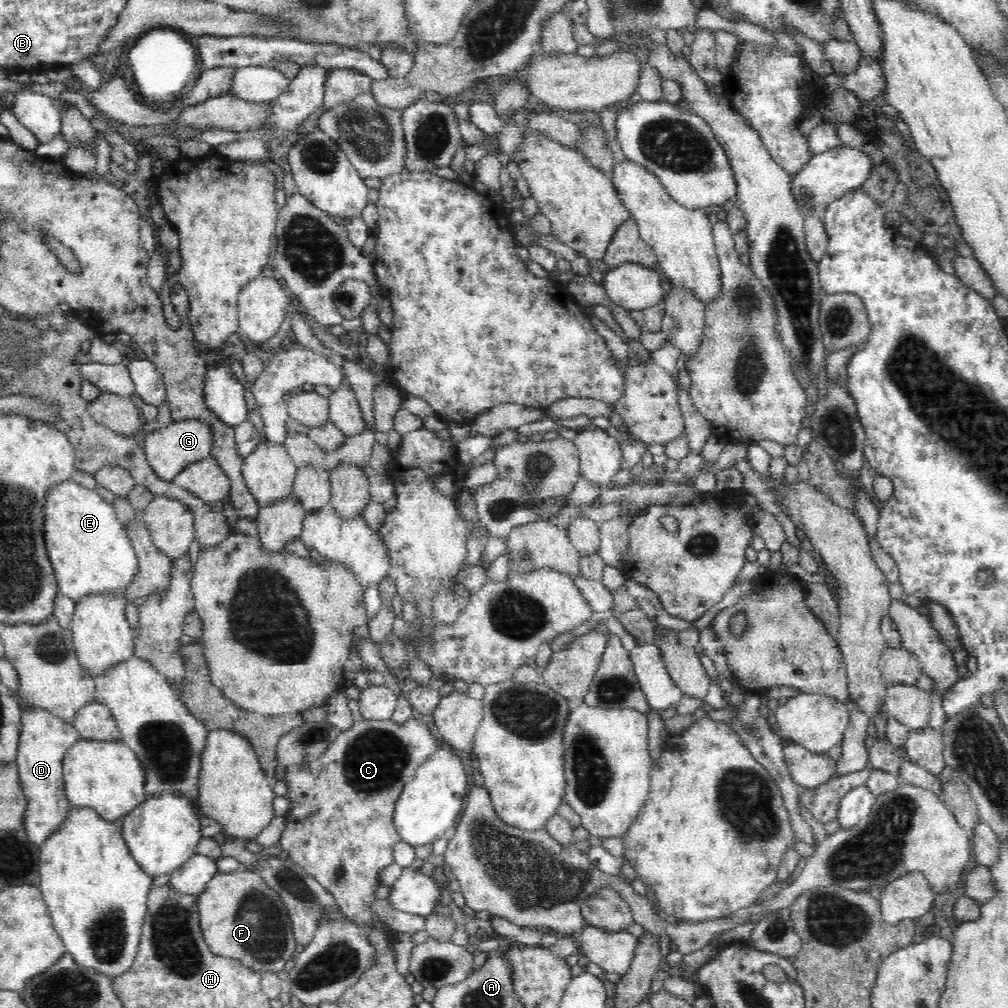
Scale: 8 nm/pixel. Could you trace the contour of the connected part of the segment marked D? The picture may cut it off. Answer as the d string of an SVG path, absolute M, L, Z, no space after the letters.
M22 710L21 733L15 762L20 773L20 784L28 801L23 828L28 834L28 840L34 842L34 846L39 849L69 815L71 806L62 776L63 760L66 751L80 739L72 723L66 723L64 719L46 710Z

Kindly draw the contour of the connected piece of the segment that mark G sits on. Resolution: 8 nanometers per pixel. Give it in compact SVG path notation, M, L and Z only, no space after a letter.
M194 419L173 420L166 428L160 428L156 432L146 432L144 451L155 475L161 480L173 482L186 466L211 457L213 443L214 433L208 423Z

